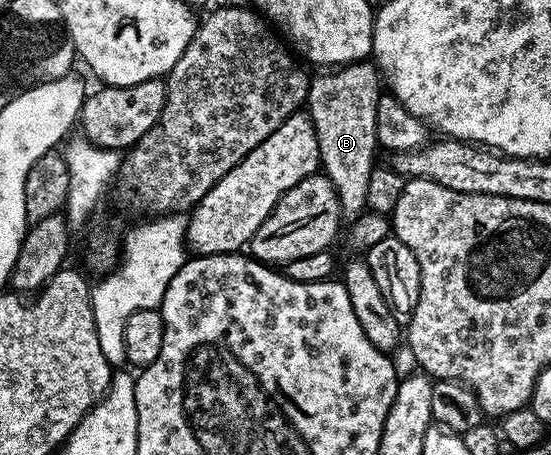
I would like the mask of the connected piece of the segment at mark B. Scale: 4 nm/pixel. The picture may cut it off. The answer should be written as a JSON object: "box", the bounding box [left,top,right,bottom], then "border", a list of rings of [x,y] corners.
{"box":[305,62,381,218],"border":[[[358,62],[332,67],[319,72],[320,76],[312,75],[307,85],[305,111],[311,118],[311,125],[317,134],[319,162],[322,175],[329,178],[333,190],[339,199],[339,210],[344,217],[354,218],[364,212],[367,205],[369,174],[376,167],[377,153],[377,102],[381,95],[381,73],[374,63]]]}

